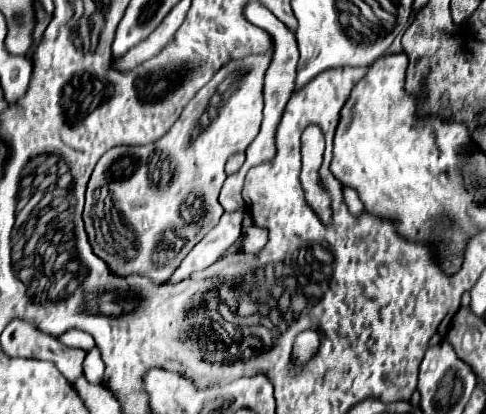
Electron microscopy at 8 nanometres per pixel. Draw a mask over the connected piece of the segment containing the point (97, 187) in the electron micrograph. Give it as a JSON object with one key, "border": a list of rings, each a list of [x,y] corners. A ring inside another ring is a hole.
{"border":[[[273,48],[265,54],[227,62],[155,144],[117,146],[101,156],[87,184],[83,222],[93,252],[107,262],[111,272],[119,276],[143,274],[163,284],[201,240],[199,228],[203,226],[203,232],[209,228],[205,208],[201,208],[201,214],[195,210],[195,216],[185,218],[179,212],[181,204],[189,194],[203,194],[201,176],[205,172],[209,172],[209,194],[219,194],[225,180],[223,162],[235,152],[245,152],[259,134],[263,120],[263,78],[271,58]],[[189,162],[197,164],[189,168]]]}

